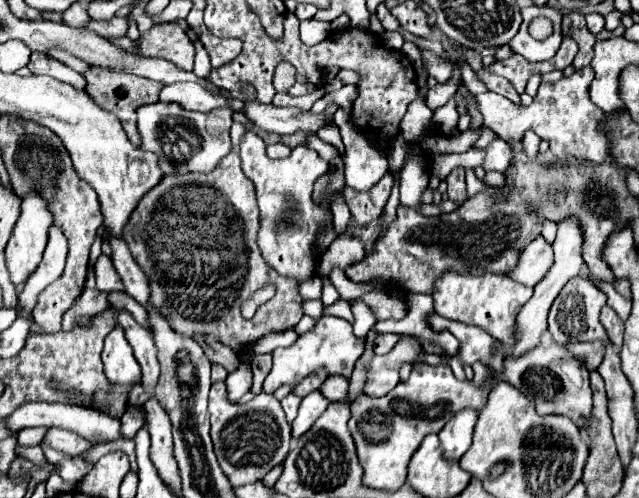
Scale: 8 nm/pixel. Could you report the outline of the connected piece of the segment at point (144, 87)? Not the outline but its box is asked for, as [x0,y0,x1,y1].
[82,66,160,148]

